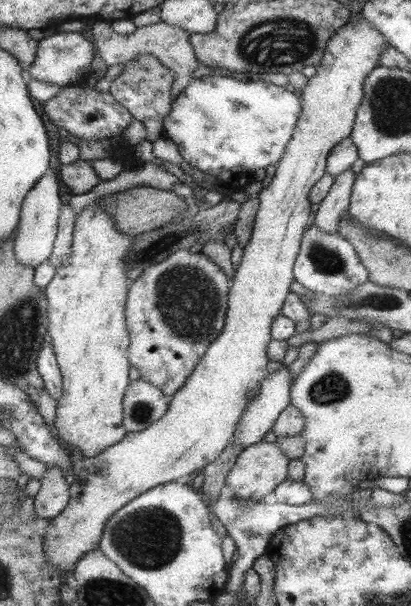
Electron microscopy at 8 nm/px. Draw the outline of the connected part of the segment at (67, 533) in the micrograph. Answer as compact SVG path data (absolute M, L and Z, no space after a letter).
M359 17L357 23L343 23L330 37L330 41L327 41L326 51L321 62L315 67L315 74L298 93L302 111L299 113L290 143L276 163L277 168L271 182L257 195L258 210L249 241L243 247L242 257L234 271L230 296L227 297L225 327L222 332L203 354L190 377L187 377L186 383L171 396L166 413L156 423L151 423L143 431L126 433L119 443L103 449L95 457L73 460L73 483L68 486L69 501L59 515L51 518L51 524L47 526L43 540L46 563L52 569L59 571L60 576L65 571L72 571L77 561L87 551L99 549L99 537L102 537L103 525L106 525L107 519L123 505L155 486L183 481L189 473L213 462L231 442L239 419L242 417L243 408L257 394L259 384L269 374L265 367L268 361L266 348L272 341L271 325L285 304L290 285L294 281L293 265L298 255L303 229L311 223L309 189L325 173L326 157L331 148L350 135L354 127L355 113L363 100L363 81L371 70L381 65L379 54L385 46L389 46L385 37L375 27L371 27L363 17Z

